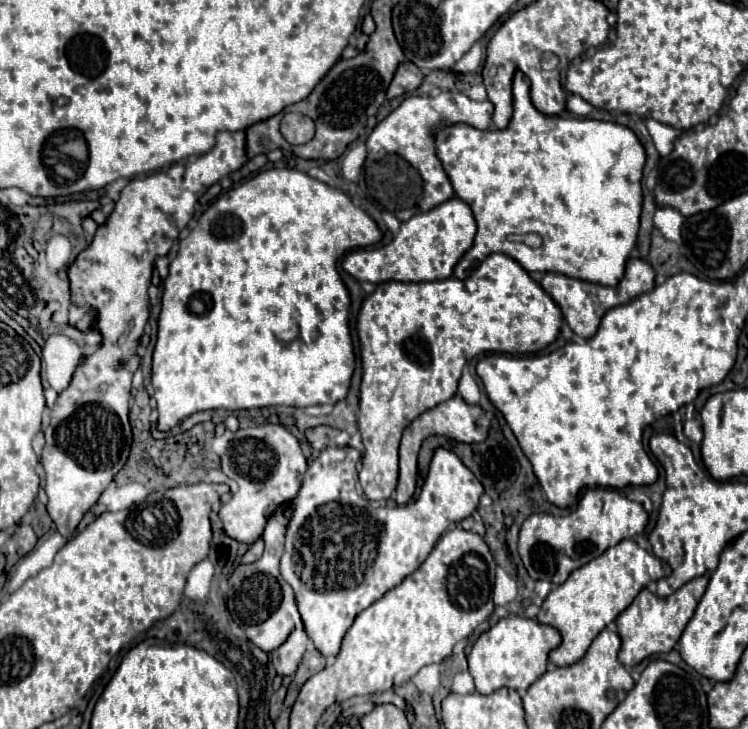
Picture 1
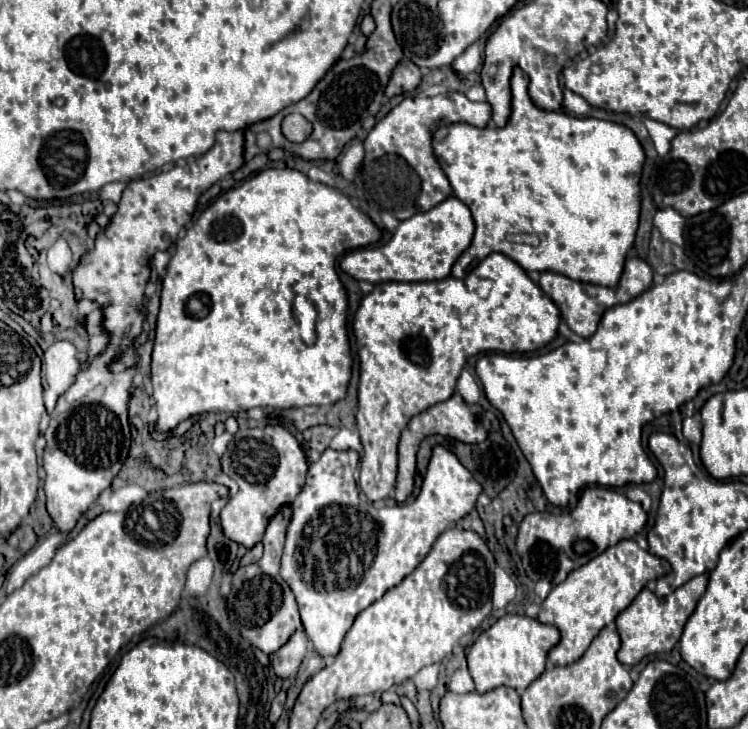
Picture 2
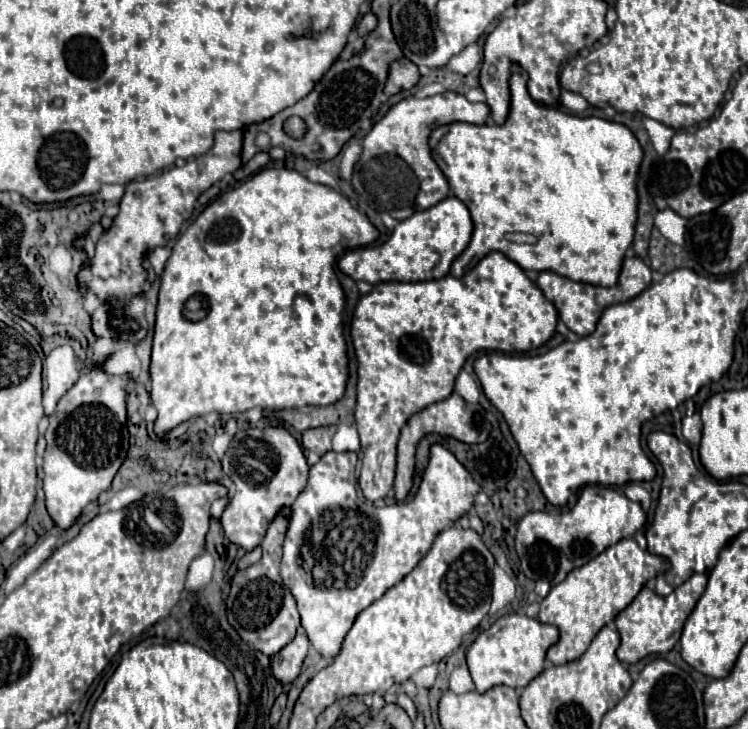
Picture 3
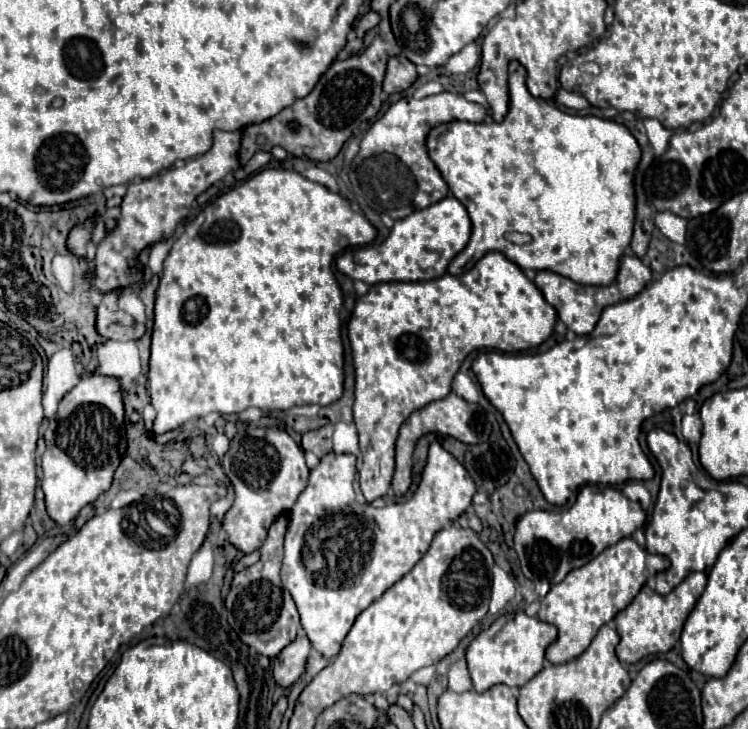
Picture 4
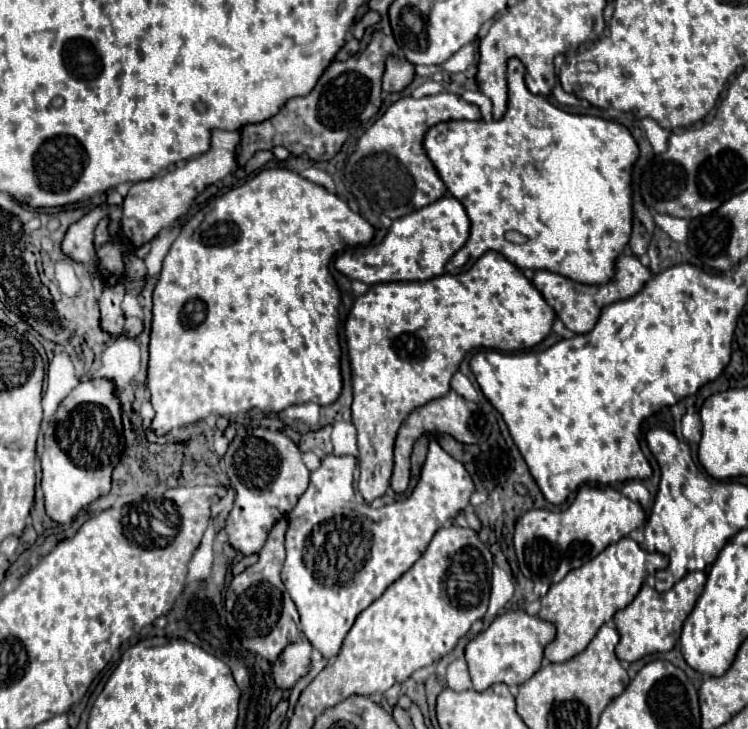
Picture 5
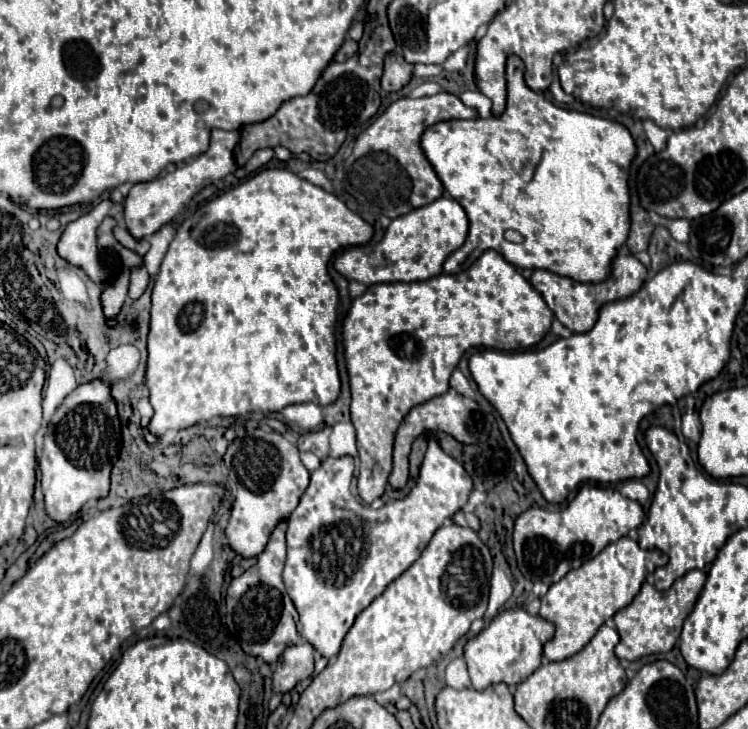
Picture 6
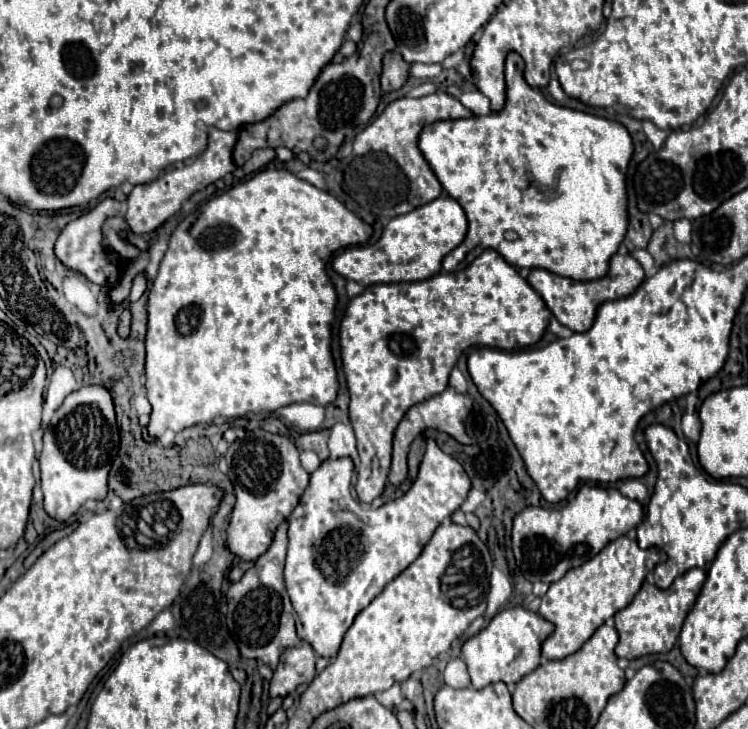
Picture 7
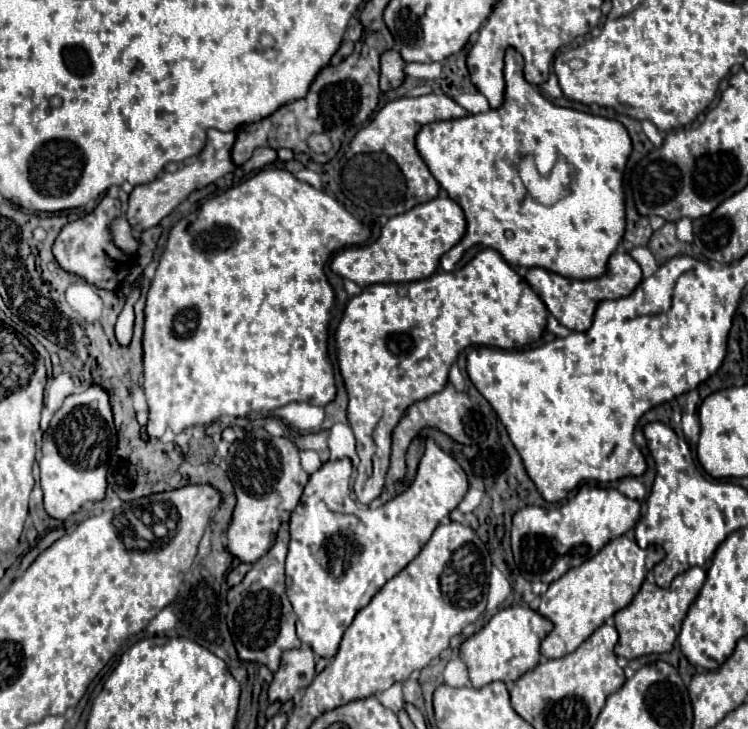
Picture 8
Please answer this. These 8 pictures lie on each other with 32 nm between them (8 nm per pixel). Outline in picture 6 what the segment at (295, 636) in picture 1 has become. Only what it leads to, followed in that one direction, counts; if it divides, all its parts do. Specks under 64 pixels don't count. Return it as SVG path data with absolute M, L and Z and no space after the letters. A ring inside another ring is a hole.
M300 642L296 646L288 646L278 664L274 666L272 676L272 690L286 694L298 682L312 678L314 674L314 648L308 642Z

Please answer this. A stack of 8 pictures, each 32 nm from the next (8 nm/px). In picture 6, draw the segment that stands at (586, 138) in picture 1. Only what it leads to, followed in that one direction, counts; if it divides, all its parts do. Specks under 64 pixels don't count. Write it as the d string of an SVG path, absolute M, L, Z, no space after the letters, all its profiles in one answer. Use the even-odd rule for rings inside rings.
M514 54L508 56L508 62L506 62L506 82L508 82L508 102L506 102L506 110L500 116L476 118L476 120L446 120L446 122L438 122L438 124L428 126L424 130L424 134L422 134L422 138L420 138L422 152L428 158L428 162L432 164L436 176L440 178L440 182L444 184L444 188L450 192L450 196L462 204L462 208L466 210L468 220L470 220L468 238L466 238L466 242L456 252L452 252L446 258L444 272L456 274L460 270L460 266L470 256L476 256L476 254L480 254L484 250L496 250L496 252L500 252L516 268L532 268L532 270L534 268L544 268L544 270L550 270L554 274L568 276L568 278L572 278L576 282L600 282L600 280L604 280L604 276L608 276L612 258L616 256L616 252L620 250L620 246L628 238L628 216L630 216L630 210L628 210L628 206L630 206L628 168L630 168L630 162L632 162L632 158L636 154L634 140L632 140L630 132L622 124L618 124L614 120L598 118L598 116L576 112L576 110L566 110L566 108L548 102L542 92L530 90L526 86L526 82L524 82L524 62L518 56L514 56ZM506 230L520 232L522 238L524 238L524 242L520 242L520 244L508 242L504 238L504 232Z

